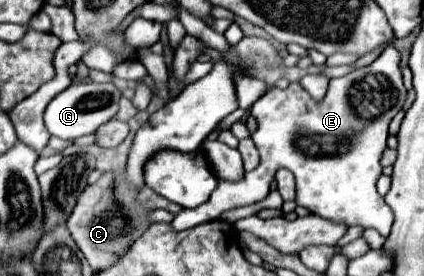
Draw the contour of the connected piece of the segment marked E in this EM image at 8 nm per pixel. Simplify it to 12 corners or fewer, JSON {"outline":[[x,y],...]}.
{"outline":[[399,51],[251,107],[261,163],[219,179],[175,231],[261,201],[277,169],[297,205],[387,237],[377,193],[407,97]]}

